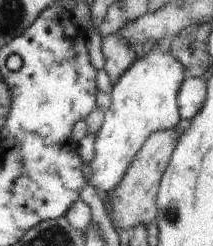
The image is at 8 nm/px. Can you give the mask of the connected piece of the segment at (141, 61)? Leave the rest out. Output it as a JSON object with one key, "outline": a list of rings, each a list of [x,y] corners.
{"outline":[[[145,51],[115,81],[111,88],[110,107],[95,135],[95,156],[91,161],[91,178],[100,190],[111,194],[120,183],[134,156],[147,137],[154,132],[175,129],[180,117],[178,92],[184,77],[184,66],[169,51]]]}

